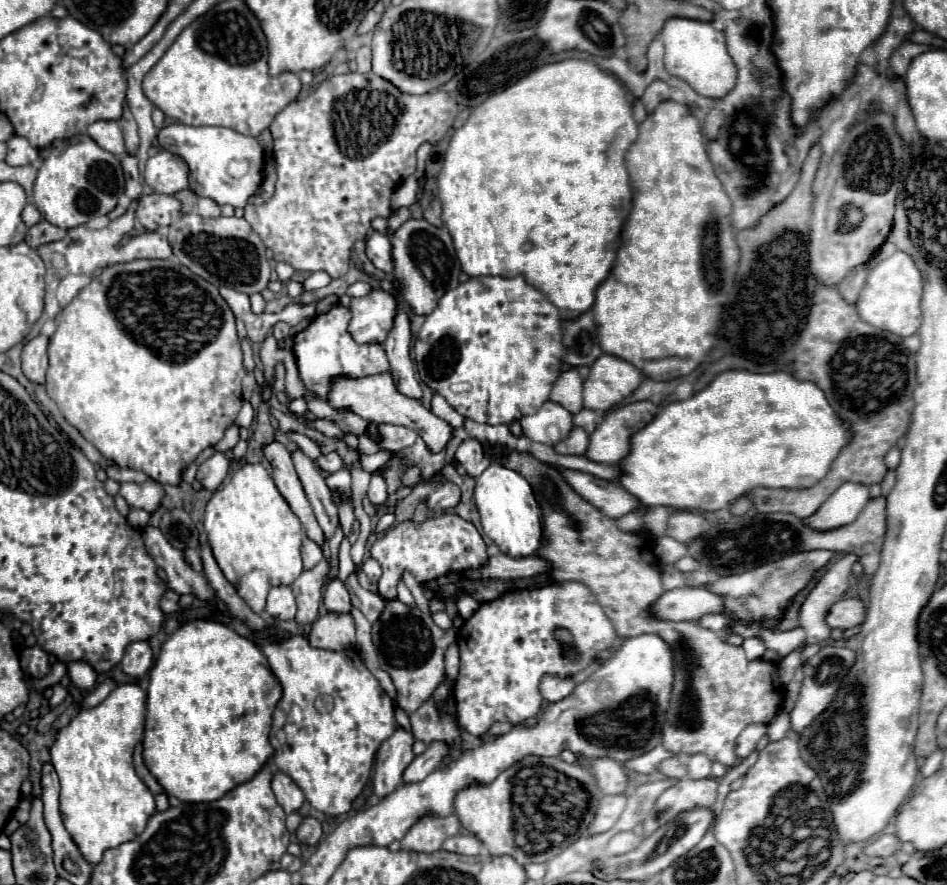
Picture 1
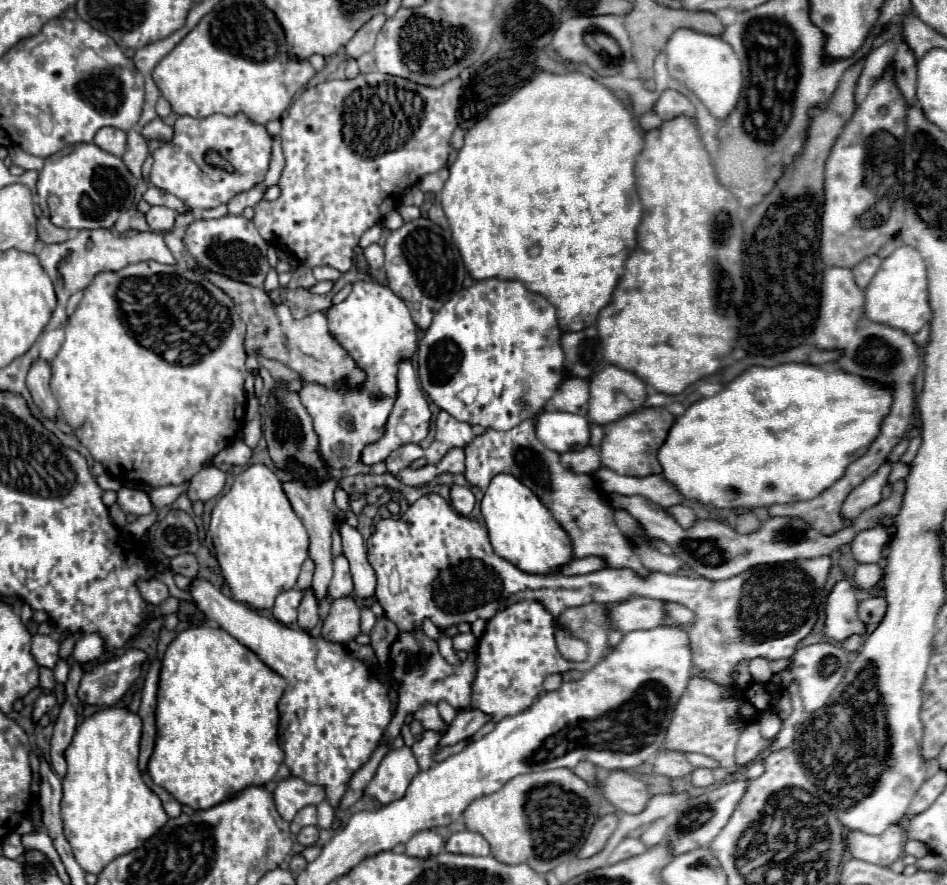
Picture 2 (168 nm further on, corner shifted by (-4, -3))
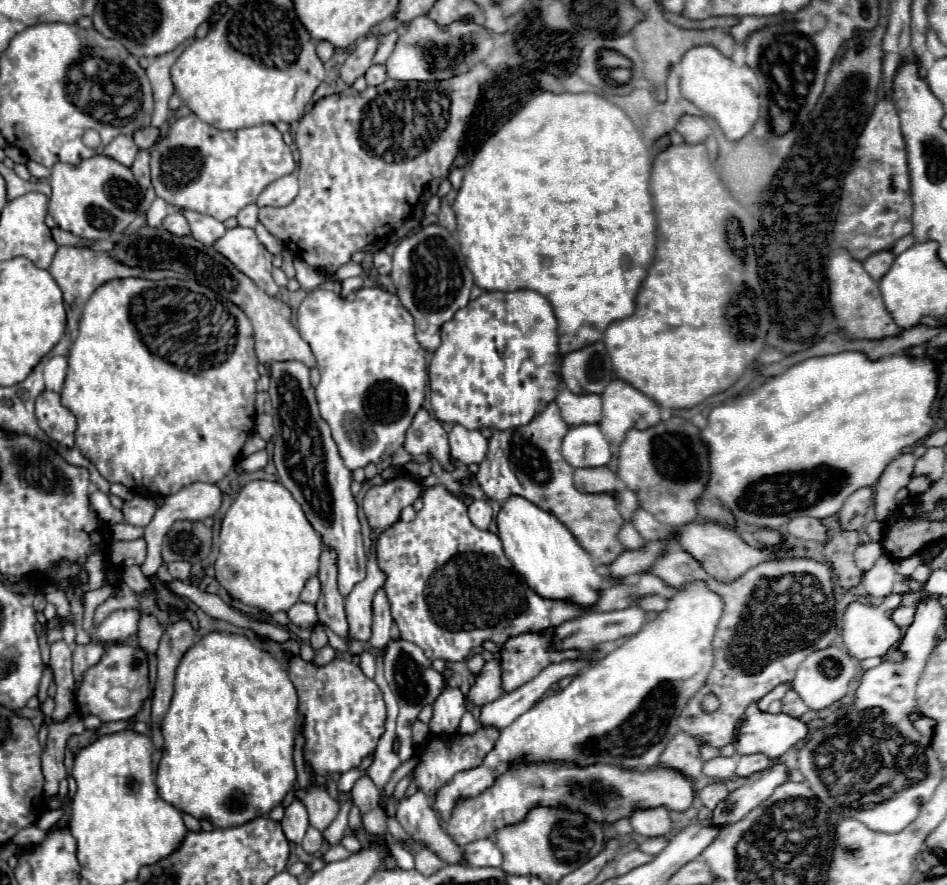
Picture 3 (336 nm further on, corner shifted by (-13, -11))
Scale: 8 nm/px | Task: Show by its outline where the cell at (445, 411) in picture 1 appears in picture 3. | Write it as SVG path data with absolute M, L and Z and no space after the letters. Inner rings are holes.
M456 424L450 436L450 456L464 464L480 464L488 450L488 440L478 430L466 430Z

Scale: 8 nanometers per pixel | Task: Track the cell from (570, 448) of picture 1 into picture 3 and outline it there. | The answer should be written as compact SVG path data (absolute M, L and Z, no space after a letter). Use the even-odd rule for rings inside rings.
M596 466L596 468L576 468L574 484L582 492L610 492L610 494L614 494L618 490L620 482L612 470L608 470L606 466Z

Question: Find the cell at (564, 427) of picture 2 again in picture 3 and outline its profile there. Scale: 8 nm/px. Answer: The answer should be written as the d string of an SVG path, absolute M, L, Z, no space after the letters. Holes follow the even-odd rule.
M598 424L572 426L562 440L562 456L572 468L606 466L610 462L610 444Z

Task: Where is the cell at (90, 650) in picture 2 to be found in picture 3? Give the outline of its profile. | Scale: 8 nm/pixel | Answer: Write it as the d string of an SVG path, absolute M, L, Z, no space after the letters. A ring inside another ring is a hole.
M116 610L98 626L94 640L100 644L126 642L132 634L136 634L138 618L140 618L138 610Z

